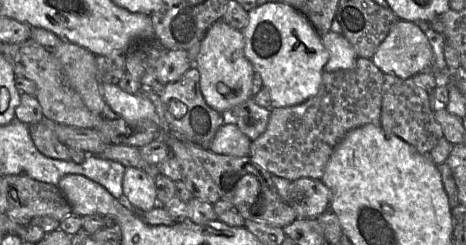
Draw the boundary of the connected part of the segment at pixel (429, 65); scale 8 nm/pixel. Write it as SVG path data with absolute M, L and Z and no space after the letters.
M398 20L392 26L384 41L379 45L371 60L384 74L402 79L412 78L424 72L439 72L435 67L430 43L415 22Z

